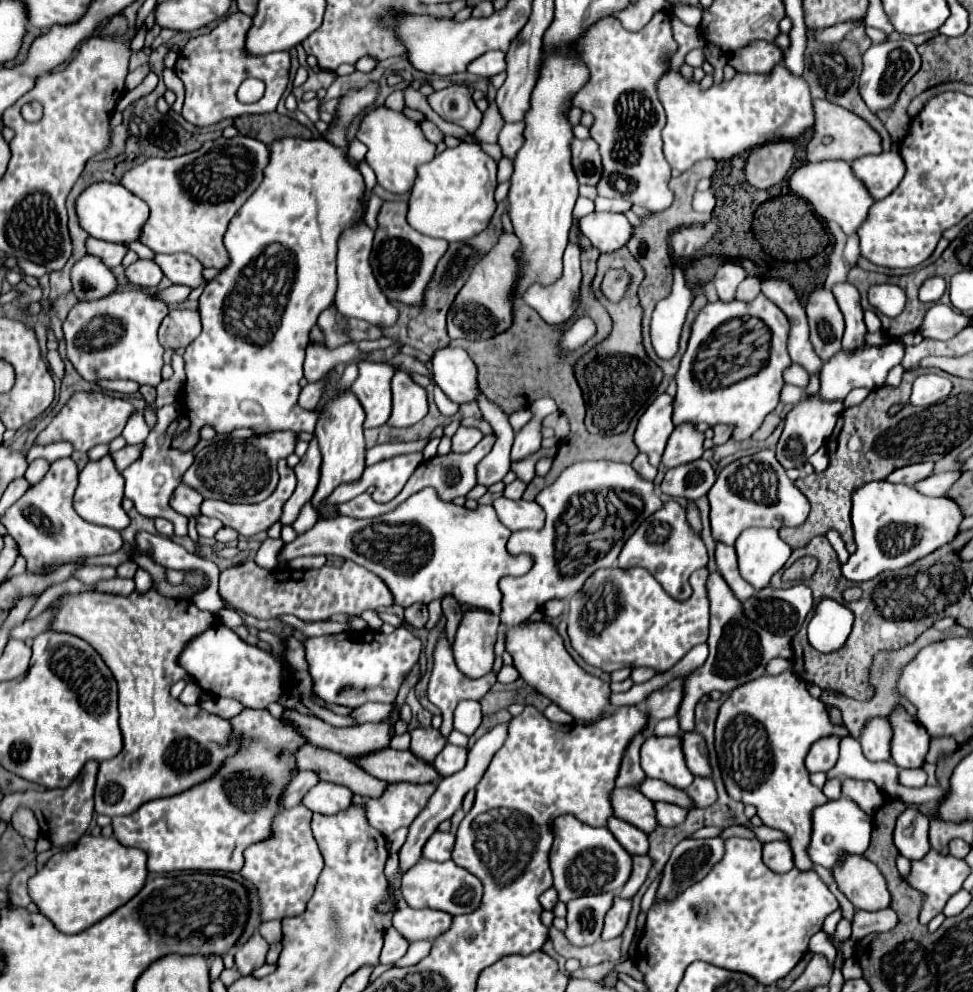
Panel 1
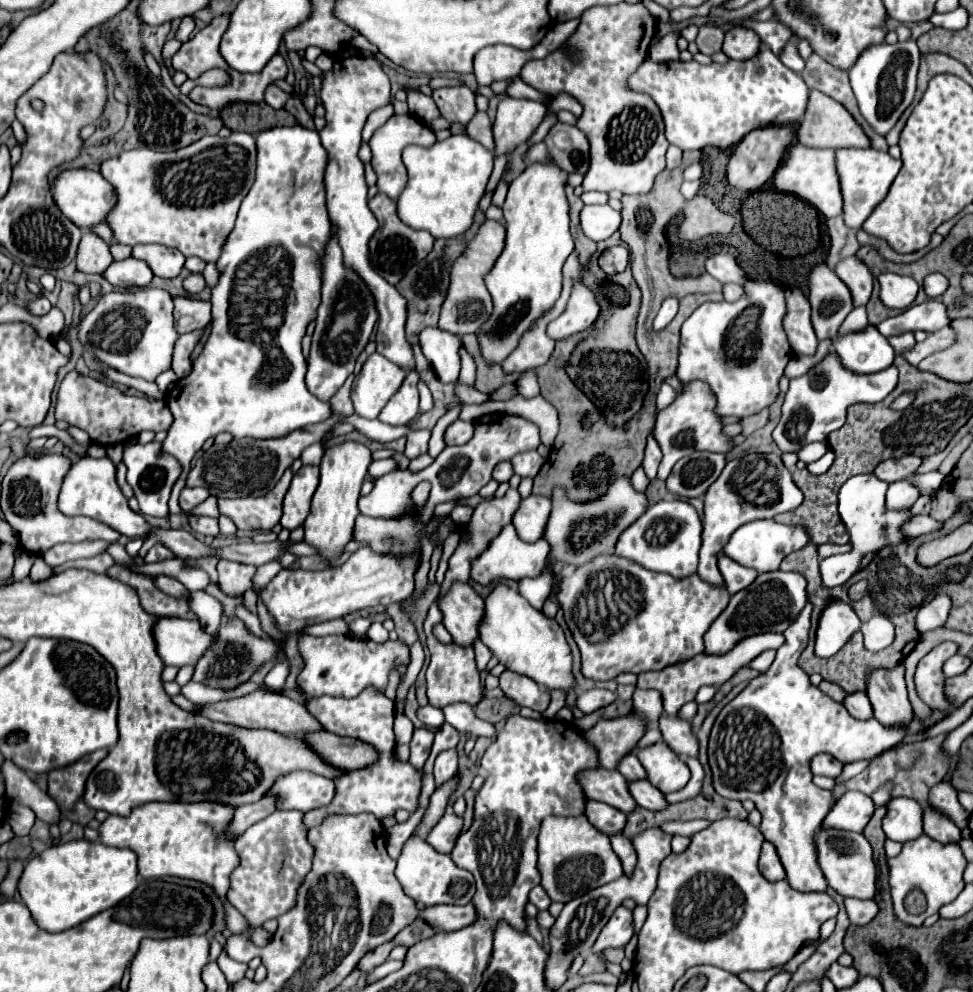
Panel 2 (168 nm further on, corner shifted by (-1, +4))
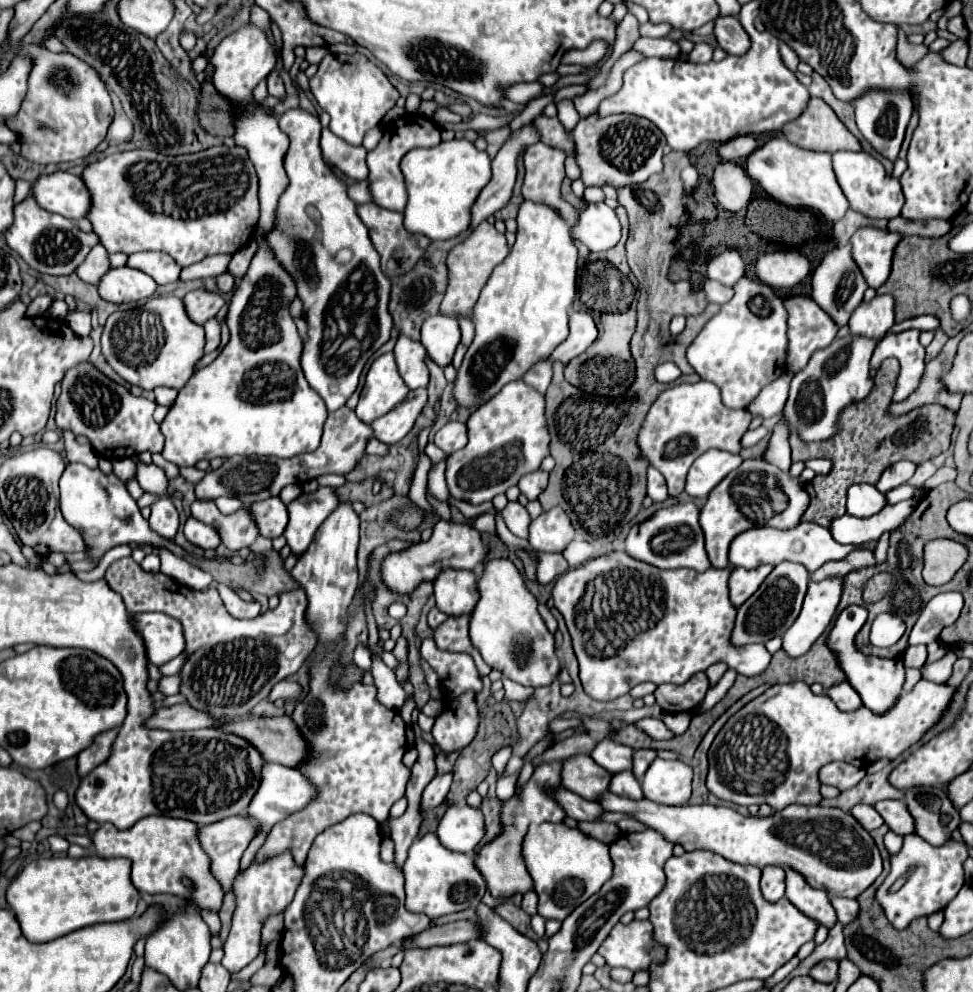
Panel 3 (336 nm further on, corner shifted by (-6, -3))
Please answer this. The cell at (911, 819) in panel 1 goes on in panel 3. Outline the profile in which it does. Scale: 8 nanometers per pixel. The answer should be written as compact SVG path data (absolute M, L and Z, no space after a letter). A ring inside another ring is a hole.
M887 799L887 801L881 801L881 803L875 803L875 809L885 819L885 823L889 825L889 829L895 831L897 835L905 837L905 835L909 835L909 833L915 831L913 817L909 815L909 811L907 811L907 807L905 807L903 801Z

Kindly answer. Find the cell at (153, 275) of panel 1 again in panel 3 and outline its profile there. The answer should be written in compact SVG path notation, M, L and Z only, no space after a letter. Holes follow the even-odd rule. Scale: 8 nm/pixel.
M131 267L109 269L97 285L99 297L115 305L149 299L155 293L155 289L157 283L147 273L141 273L139 269Z

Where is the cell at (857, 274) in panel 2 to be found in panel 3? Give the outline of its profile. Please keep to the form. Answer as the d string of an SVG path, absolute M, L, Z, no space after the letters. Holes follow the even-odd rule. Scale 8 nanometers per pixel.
M861 227L853 237L853 259L859 265L869 287L881 287L891 271L891 257L897 243L903 239L901 233L877 227Z

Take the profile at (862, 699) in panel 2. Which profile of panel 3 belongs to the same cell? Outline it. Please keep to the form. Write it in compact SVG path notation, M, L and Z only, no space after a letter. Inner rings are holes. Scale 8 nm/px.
M839 683L827 689L827 695L831 697L831 701L841 709L841 711L855 711L857 707L861 707L861 697L857 695L857 691L849 685L849 683Z

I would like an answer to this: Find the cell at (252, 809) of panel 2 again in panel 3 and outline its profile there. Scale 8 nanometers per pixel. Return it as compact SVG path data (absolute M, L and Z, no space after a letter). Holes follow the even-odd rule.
M243 815L237 817L229 817L229 819L221 819L213 825L205 825L205 827L197 827L197 839L201 843L201 849L205 853L209 853L209 861L211 861L211 869L217 881L221 881L221 889L227 893L233 891L233 879L239 873L239 861L243 851L247 849L247 845L251 843L255 835L255 821Z

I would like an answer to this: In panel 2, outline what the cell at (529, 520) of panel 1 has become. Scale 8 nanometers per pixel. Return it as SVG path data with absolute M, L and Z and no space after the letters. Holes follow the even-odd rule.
M532 494L520 500L520 506L512 516L512 524L524 542L536 542L542 536L550 508L552 504L546 496Z

